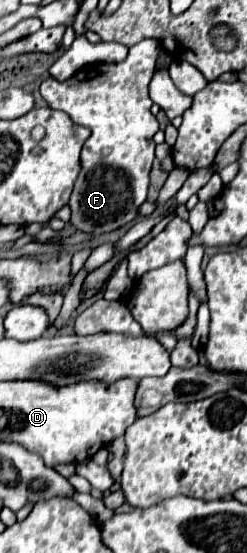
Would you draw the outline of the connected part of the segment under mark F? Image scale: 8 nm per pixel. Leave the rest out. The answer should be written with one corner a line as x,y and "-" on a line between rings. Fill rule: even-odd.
147,38
129,48
129,56
117,64
91,64
71,78
59,82
47,78
41,96
53,110
65,112
75,124
91,130
81,150
81,174
75,182
69,206
71,224
83,232
105,234
137,216
137,208
147,198
149,172
155,160
153,134
159,130
151,114
147,84
153,76
161,42

